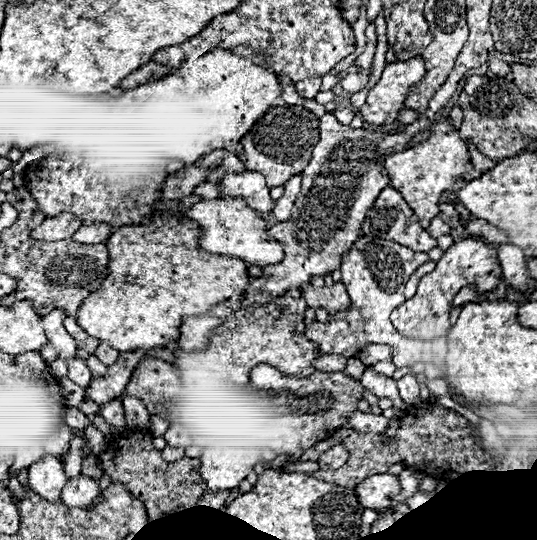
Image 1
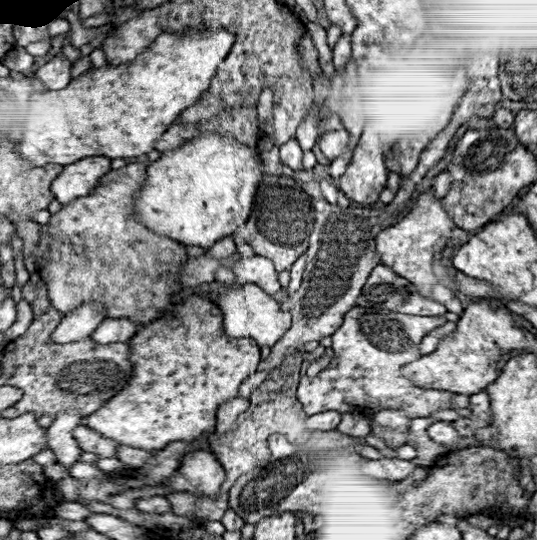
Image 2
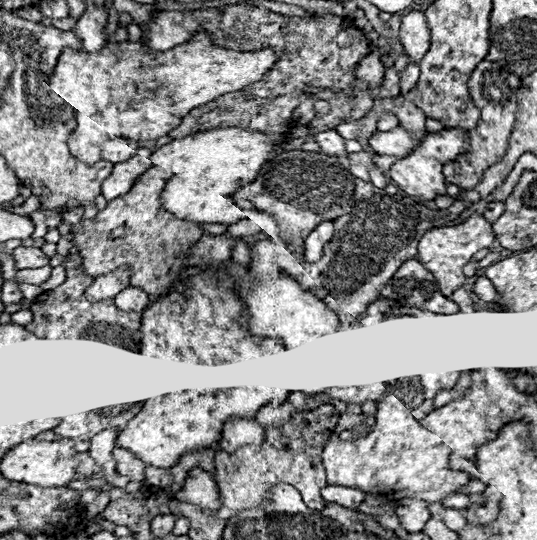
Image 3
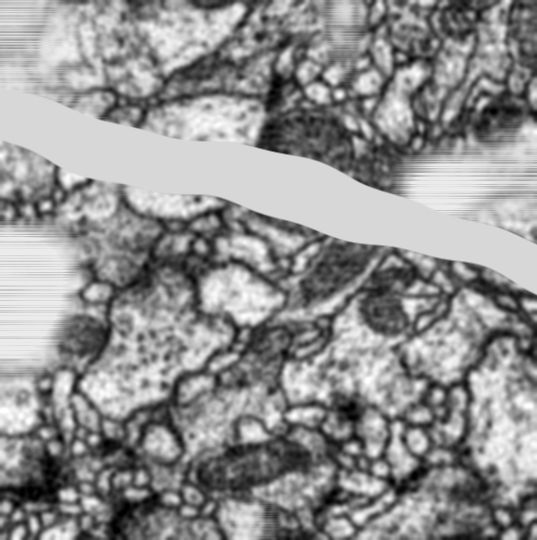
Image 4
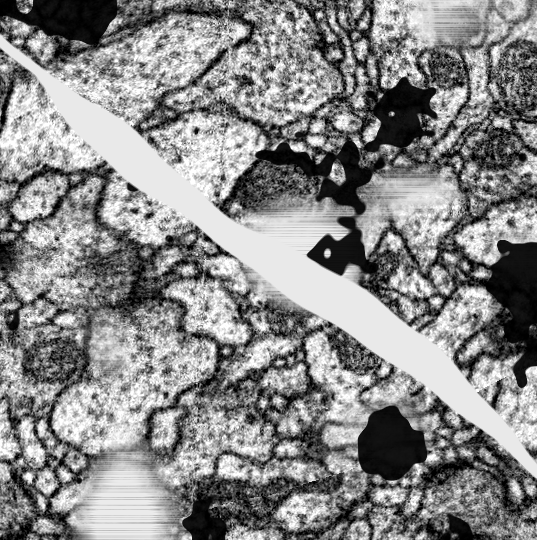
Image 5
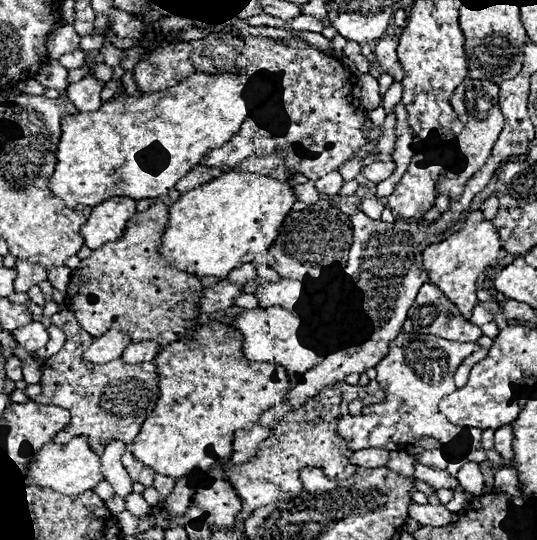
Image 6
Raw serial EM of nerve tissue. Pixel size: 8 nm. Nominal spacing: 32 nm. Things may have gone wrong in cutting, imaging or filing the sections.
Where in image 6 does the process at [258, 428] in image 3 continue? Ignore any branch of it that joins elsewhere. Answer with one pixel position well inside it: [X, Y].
[247, 440]

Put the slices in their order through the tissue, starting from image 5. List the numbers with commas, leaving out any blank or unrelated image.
5, 1, 6, 2, 4, 3

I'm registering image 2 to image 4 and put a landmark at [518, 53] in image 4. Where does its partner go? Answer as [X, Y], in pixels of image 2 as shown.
[508, 88]

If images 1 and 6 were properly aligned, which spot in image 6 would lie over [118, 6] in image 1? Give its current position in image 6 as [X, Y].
[164, 112]

